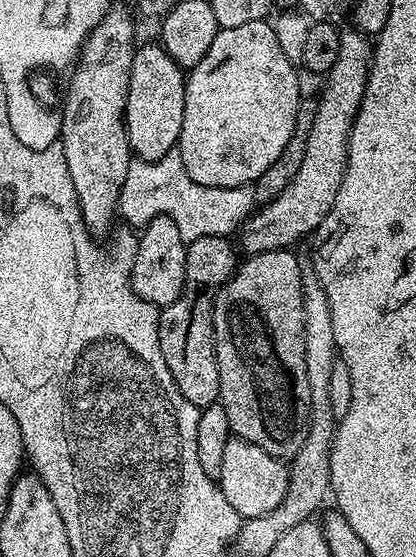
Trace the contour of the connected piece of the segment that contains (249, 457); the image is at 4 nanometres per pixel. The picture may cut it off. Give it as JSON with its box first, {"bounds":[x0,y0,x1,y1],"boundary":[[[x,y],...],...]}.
{"bounds":[217,437,288,519],"boundary":[[[232,437],[225,445],[225,458],[217,482],[225,493],[225,501],[229,501],[229,505],[233,505],[233,509],[237,509],[243,519],[252,519],[281,505],[287,492],[288,470],[288,464],[284,460],[265,453],[265,449],[249,441]]]}

